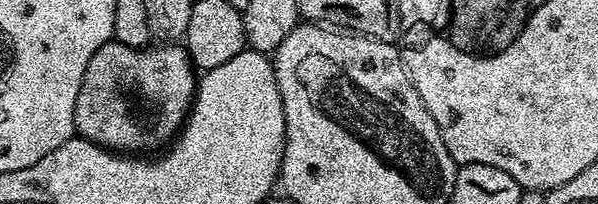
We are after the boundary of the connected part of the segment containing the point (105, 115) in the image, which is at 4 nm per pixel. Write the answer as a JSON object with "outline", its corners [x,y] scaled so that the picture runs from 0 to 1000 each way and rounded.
{"outline":[[[187,196],[156,255],[156,294],[149,294],[142,333],[139,407],[129,451],[125,652],[130,672],[174,716],[182,745],[204,745],[212,765],[271,740],[313,593],[328,436],[329,343],[304,221],[254,216],[244,235],[227,235]]]}

